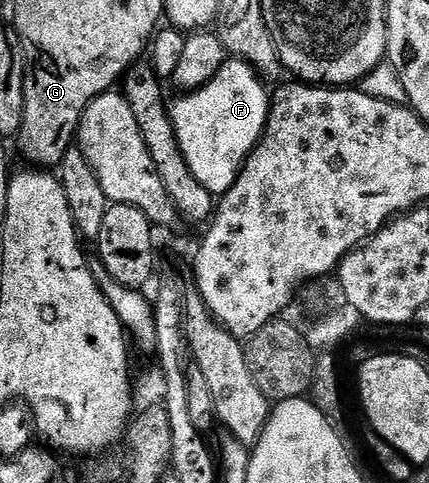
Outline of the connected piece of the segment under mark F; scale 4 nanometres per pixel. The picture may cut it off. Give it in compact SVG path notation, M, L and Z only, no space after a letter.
M236 58L226 59L221 69L205 85L188 94L178 95L178 100L171 104L171 117L177 141L183 158L195 178L207 186L214 197L220 198L236 182L246 158L253 153L253 148L265 133L265 123L269 117L271 103L270 89L265 89L266 81L258 76L256 70L245 61Z

